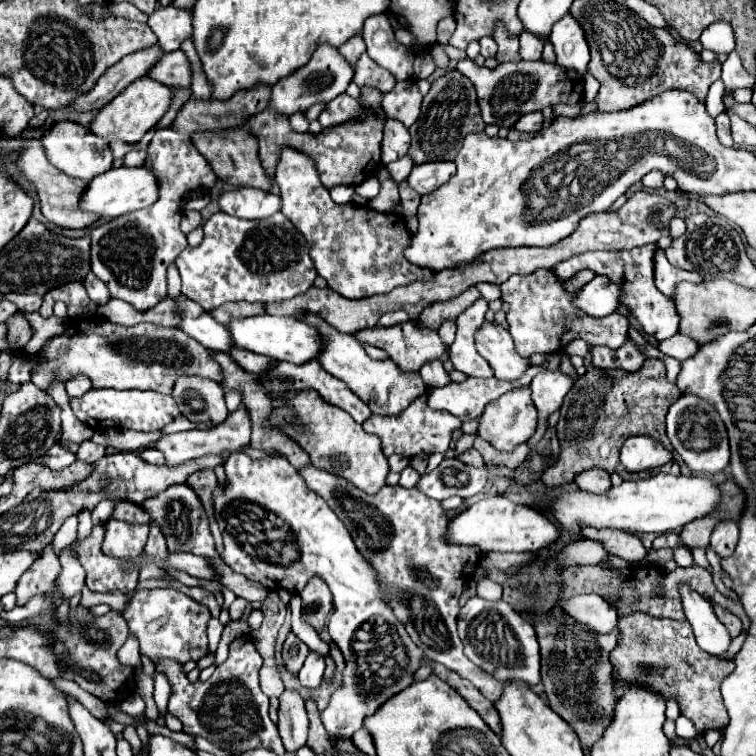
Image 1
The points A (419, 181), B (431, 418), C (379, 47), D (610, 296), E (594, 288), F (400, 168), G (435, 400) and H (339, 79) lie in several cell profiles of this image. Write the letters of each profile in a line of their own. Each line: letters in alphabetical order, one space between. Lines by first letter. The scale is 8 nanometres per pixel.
A
B
C
D E
F
G
H

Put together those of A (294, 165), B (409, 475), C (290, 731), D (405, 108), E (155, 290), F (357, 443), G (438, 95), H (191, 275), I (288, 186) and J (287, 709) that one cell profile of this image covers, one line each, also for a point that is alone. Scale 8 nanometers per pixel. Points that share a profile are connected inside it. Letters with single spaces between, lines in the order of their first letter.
A I
B
C J
D
E
F
G
H

